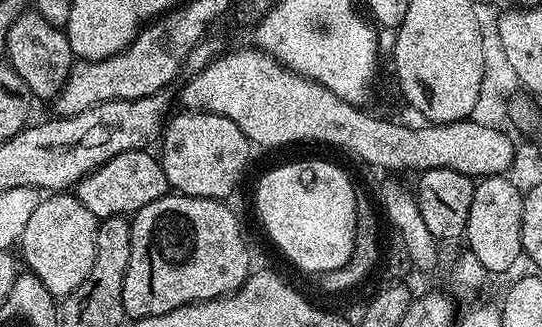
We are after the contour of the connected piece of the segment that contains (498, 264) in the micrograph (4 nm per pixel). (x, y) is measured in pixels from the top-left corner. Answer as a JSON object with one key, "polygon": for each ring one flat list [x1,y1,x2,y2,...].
{"polygon":[[506,174,480,178,473,189,473,201,469,205,469,221,465,232,466,250,475,256,484,272,507,271,515,258,524,254,521,223,524,192]]}

